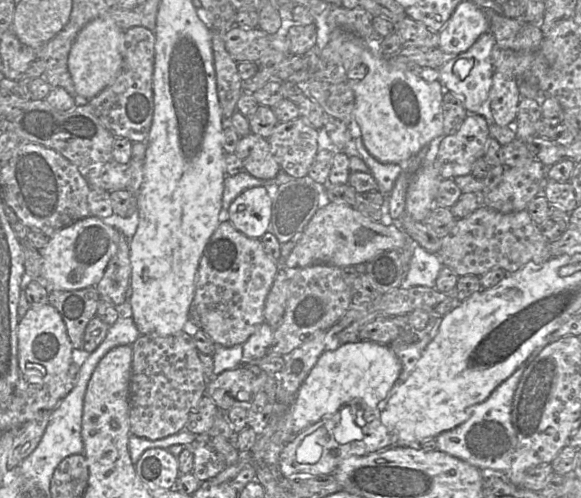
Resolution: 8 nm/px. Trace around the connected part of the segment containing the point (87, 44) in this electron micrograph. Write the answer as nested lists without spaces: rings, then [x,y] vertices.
[[[98,18],[77,35],[68,57],[68,69],[80,99],[91,99],[116,77],[123,60],[125,30],[110,19]]]

